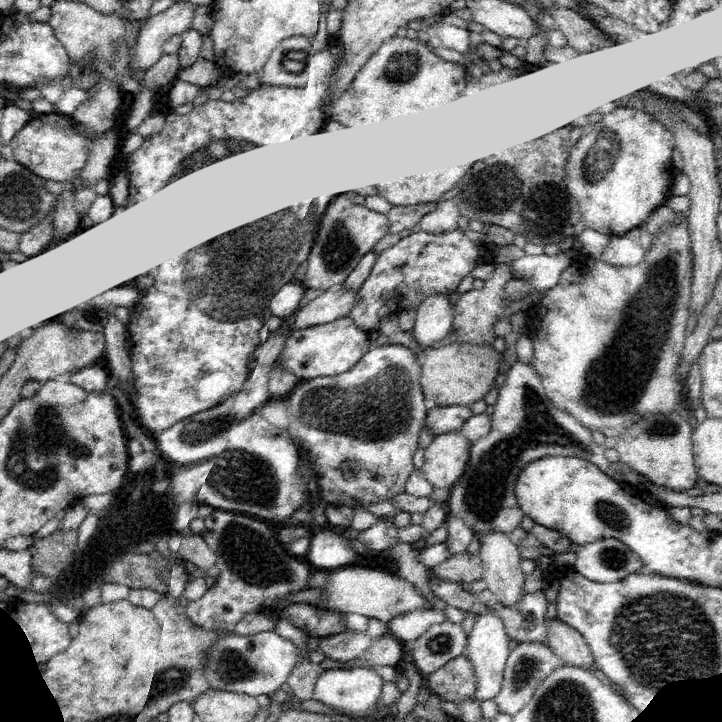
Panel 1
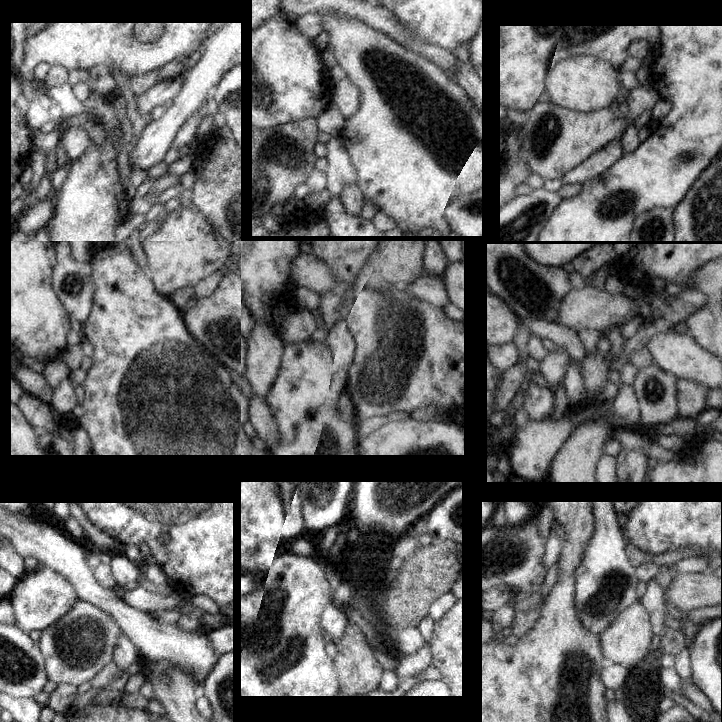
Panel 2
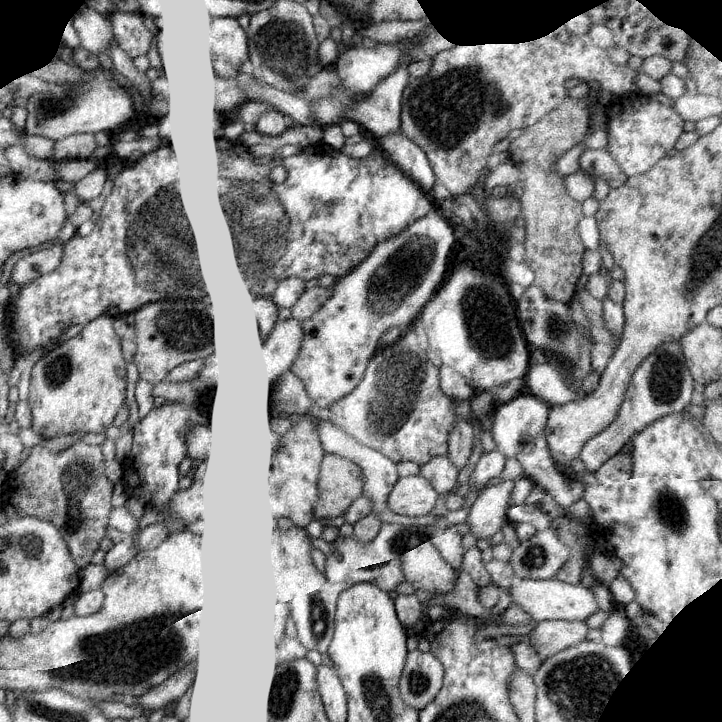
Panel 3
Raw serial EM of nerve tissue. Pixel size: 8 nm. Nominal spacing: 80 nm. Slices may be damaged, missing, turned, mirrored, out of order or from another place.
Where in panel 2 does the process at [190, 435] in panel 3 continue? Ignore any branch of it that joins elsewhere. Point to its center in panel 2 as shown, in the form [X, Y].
[308, 271]

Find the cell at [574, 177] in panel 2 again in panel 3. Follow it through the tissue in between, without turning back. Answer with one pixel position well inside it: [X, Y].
[333, 694]

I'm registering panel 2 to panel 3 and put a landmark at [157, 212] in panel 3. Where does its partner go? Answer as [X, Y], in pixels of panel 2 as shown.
[135, 409]

